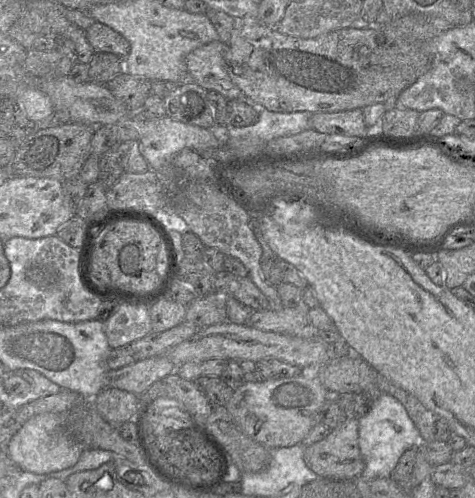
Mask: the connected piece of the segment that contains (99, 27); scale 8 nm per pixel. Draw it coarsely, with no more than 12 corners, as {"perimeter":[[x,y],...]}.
{"perimeter":[[94,21],[85,35],[96,53],[125,59],[129,42],[103,23]]}

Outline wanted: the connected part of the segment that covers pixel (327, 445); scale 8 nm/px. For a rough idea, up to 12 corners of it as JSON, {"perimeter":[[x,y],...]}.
{"perimeter":[[359,420],[304,446],[320,478],[356,480],[365,468]]}

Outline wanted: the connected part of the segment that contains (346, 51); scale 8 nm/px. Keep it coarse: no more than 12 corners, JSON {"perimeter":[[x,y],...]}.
{"perimeter":[[412,13],[302,39],[235,20],[254,106],[340,112],[398,95],[452,29]]}

